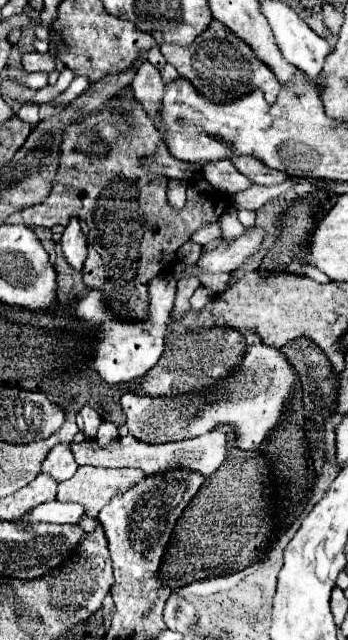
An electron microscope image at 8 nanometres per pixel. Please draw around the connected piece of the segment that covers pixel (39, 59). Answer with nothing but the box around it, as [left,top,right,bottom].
[21,54,55,72]

